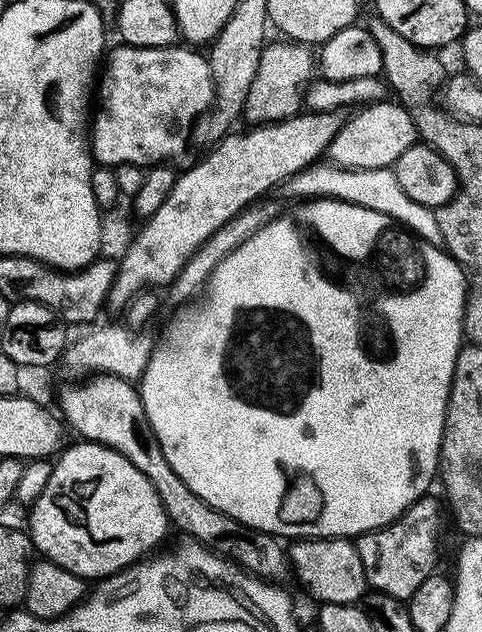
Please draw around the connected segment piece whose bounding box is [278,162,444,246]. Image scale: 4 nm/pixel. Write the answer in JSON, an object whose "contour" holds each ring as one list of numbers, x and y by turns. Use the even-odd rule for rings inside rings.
{"contour":[[317,162,296,176,290,177,287,182,280,185,278,192,281,197,292,195,335,198,346,200,350,204,361,204,363,208,378,210,382,215,389,216,421,241,437,246,443,245,444,242,442,230,438,230,435,211,414,202,414,198,410,198,410,194,402,190,402,185,392,168,338,168,328,162]]}

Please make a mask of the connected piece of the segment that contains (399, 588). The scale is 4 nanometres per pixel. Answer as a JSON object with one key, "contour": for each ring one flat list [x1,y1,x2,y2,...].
{"contour":[[425,494,415,500,397,520,393,520,385,528,364,532,355,537,354,543,358,558,366,562,364,569,369,585,376,581,376,578,388,576,390,586,386,586,386,591,384,592,382,580,375,591,407,602,411,600,414,590,418,590,418,586,422,586,422,582,426,582,426,578,437,571,436,555,440,552,440,504,432,494]]}

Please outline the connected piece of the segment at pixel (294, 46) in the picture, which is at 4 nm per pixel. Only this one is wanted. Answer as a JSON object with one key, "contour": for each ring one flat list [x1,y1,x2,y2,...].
{"contour":[[276,38,276,41,265,43,262,50,262,58,258,58,258,71,254,73,254,82,250,82,250,94,246,94,244,103,245,121,249,125,274,124,277,120,288,120,291,116,297,115,304,104,304,93,313,79,314,73,314,52,307,44,297,44,295,40,287,38]]}

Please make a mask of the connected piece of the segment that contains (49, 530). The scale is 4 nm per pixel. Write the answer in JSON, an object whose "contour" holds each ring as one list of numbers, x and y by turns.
{"contour":[[76,443,80,444,65,447,55,457,56,465,44,484,44,493,32,504,30,535,33,549,43,559,54,561,85,582,99,582,147,557,151,553,148,551,167,534,170,521,150,478,146,478,146,474,135,468,121,452,104,444]]}

